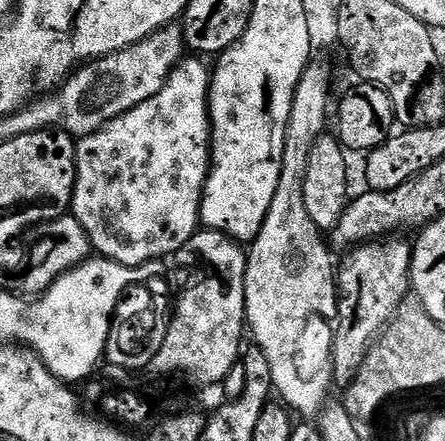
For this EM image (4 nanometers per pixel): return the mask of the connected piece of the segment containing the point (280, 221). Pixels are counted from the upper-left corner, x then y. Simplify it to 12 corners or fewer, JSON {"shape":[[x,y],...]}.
{"shape":[[333,69],[293,94],[245,317],[276,394],[317,416],[333,377],[332,252],[304,203]]}

